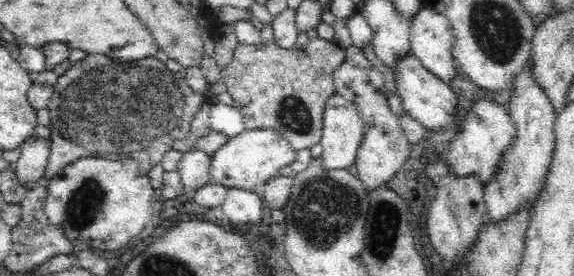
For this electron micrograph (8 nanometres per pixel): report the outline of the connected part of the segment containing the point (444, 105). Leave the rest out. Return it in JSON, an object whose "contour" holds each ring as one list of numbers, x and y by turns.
{"contour":[[411,52,397,62,393,67,396,92,402,98,403,111,414,118,424,128,438,131,456,117,456,96,454,91,442,79,428,72,424,64]]}

